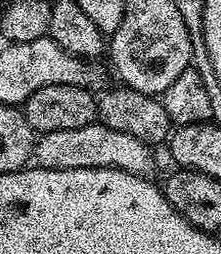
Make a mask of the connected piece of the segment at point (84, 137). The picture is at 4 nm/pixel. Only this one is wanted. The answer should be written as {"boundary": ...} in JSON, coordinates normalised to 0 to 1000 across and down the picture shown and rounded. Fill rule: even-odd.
{"boundary":[[[425,476],[357,508],[267,508],[172,528],[149,567],[145,622],[163,654],[231,665],[516,657],[615,689],[656,689],[692,657],[692,626],[674,614],[674,594],[679,583],[611,539],[575,539],[575,524],[511,516],[471,484]]]}

